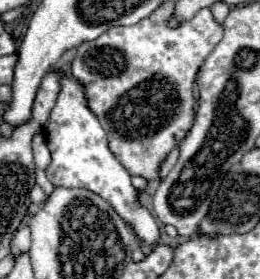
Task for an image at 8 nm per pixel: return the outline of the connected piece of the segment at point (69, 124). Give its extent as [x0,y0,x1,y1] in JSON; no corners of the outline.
[45,77,159,245]

